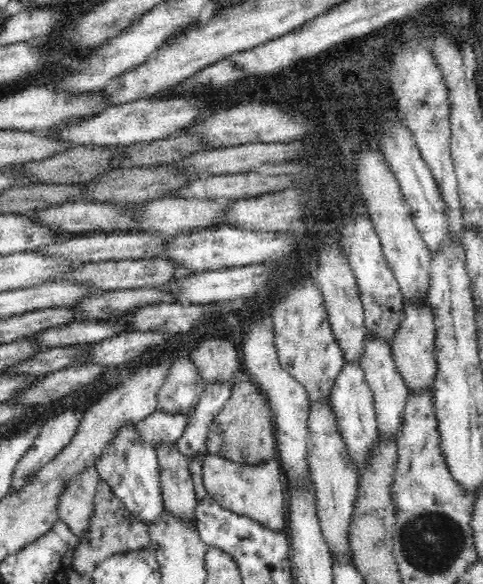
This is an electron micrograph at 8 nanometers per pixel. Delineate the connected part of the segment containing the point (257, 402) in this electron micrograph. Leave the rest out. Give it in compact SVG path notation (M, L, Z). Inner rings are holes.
M251 379L239 381L232 387L232 394L225 407L209 424L206 437L208 453L240 464L255 465L277 457L275 424L267 397Z

